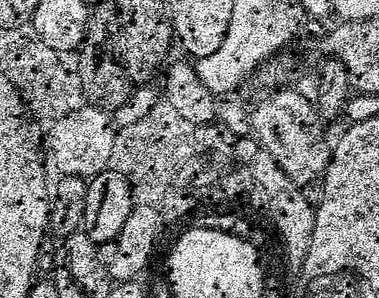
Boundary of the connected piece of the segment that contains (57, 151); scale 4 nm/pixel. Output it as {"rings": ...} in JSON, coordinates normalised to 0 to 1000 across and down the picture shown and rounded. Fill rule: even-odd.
{"rings":[[[224,352],[135,409],[124,433],[124,446],[116,446],[116,527],[156,591],[201,587],[235,601],[282,570],[306,483],[306,440],[282,376],[266,372],[261,359]]]}

